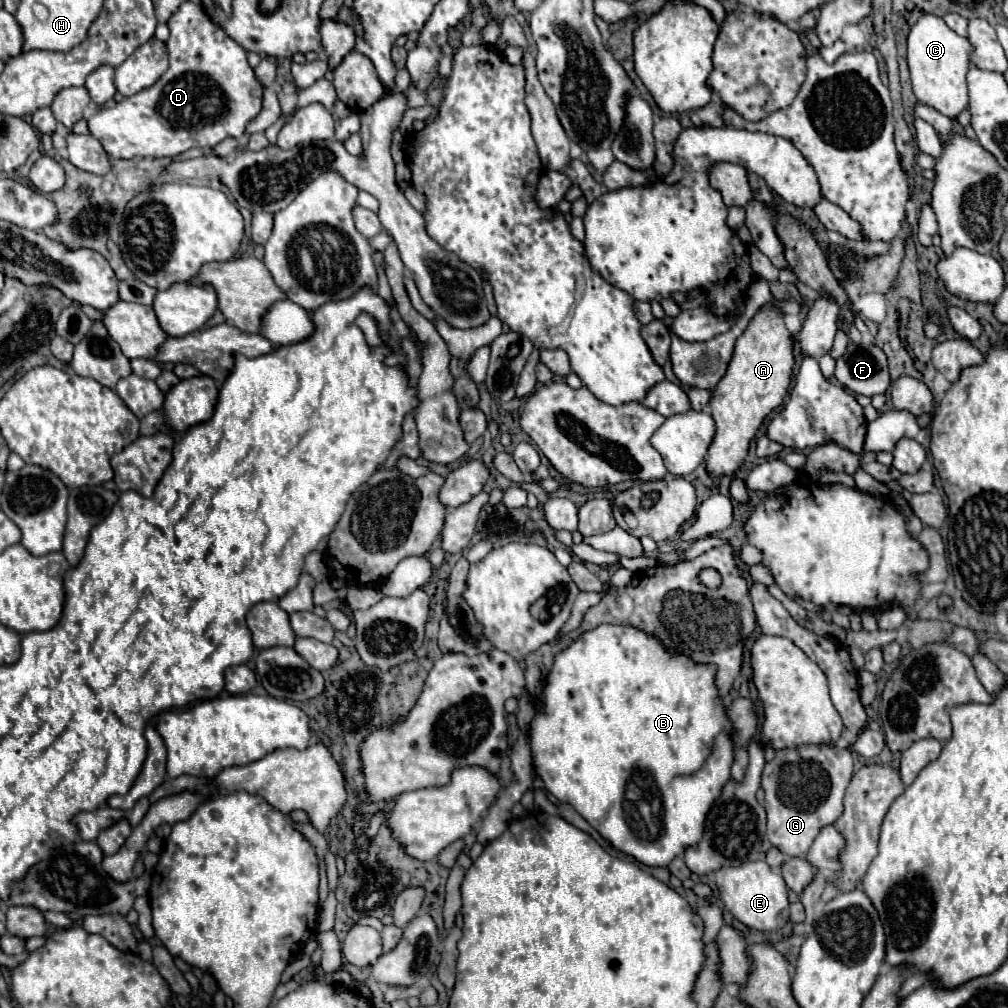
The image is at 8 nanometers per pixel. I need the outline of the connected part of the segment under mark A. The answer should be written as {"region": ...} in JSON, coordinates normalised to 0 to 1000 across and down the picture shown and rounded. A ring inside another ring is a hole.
{"region":[[[760,303],[748,313],[742,326],[732,334],[720,372],[706,388],[704,410],[710,418],[710,430],[698,457],[704,473],[726,471],[734,465],[756,418],[776,400],[778,392],[782,390],[786,364],[786,332],[778,324],[776,311]]]}

